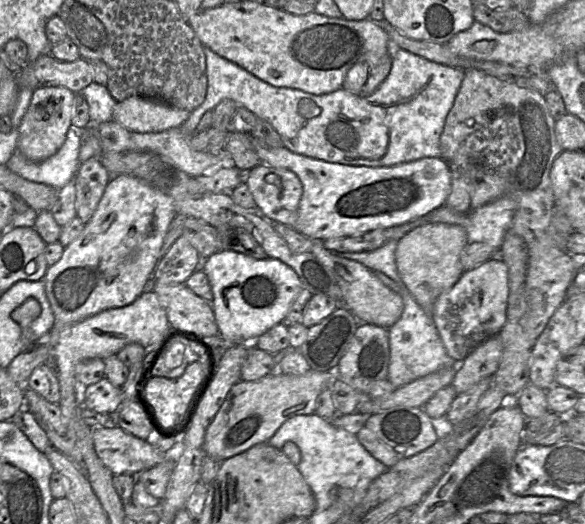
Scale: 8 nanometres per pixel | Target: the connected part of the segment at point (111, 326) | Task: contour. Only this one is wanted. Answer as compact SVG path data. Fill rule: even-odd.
M153 275L148 281L148 288L131 304L112 308L79 321L60 332L59 340L53 347L53 369L59 381L60 407L63 423L66 426L65 437L76 446L75 398L80 388L75 369L81 361L116 355L124 346L139 343L143 347L158 346L165 333L171 328L167 313L152 290Z

